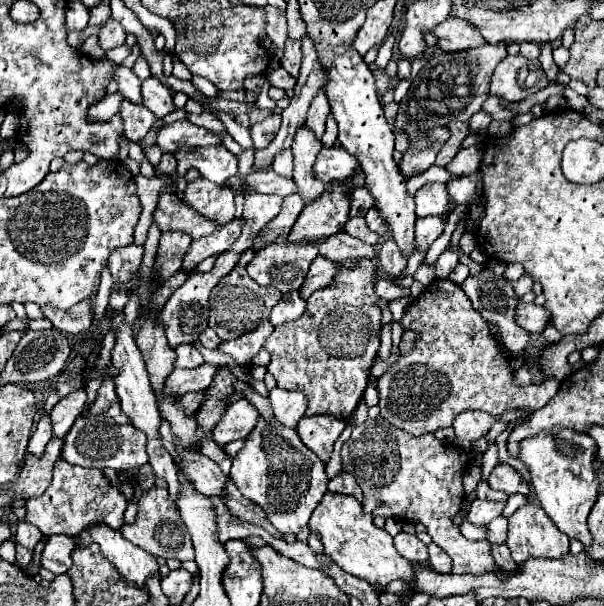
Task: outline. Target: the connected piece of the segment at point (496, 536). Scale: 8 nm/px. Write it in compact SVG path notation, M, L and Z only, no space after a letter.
M498 516L496 520L492 520L492 524L488 524L486 540L490 544L504 544L506 542L506 526L508 526L508 518L504 518L504 516Z

